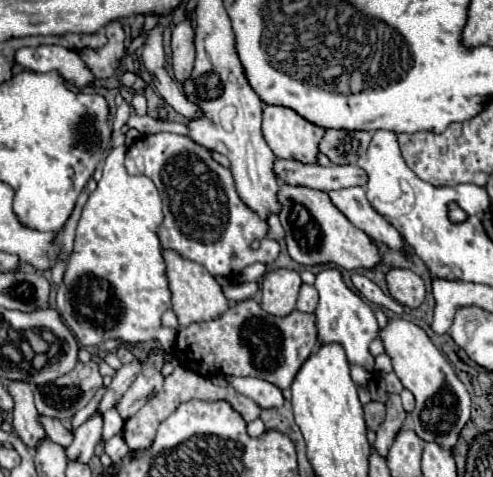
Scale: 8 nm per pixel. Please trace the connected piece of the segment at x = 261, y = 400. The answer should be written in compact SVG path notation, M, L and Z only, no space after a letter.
M224 377L238 393L250 397L252 401L256 401L262 409L270 409L270 407L282 407L284 405L284 397L282 391L272 385L270 381L258 379L258 377Z

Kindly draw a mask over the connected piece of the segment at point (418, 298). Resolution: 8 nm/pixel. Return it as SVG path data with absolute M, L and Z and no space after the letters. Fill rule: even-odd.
M390 267L386 273L386 285L390 295L400 303L408 307L420 307L424 297L426 297L426 287L424 281L412 273L410 269L400 269L400 267Z

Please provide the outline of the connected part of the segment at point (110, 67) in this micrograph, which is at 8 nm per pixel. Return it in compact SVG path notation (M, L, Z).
M112 21L106 25L106 37L108 37L108 43L104 47L80 51L82 61L90 67L96 79L112 77L118 71L118 63L124 53L124 29L120 21Z

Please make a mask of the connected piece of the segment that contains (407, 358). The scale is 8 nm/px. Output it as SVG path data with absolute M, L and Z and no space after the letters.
M406 319L388 321L388 327L380 331L386 353L392 359L394 373L402 381L402 385L414 393L416 407L410 413L410 423L414 433L424 443L438 443L442 449L454 453L460 431L470 419L470 393L464 383L456 377L450 363L440 355L440 351L432 345L428 335L414 323Z

